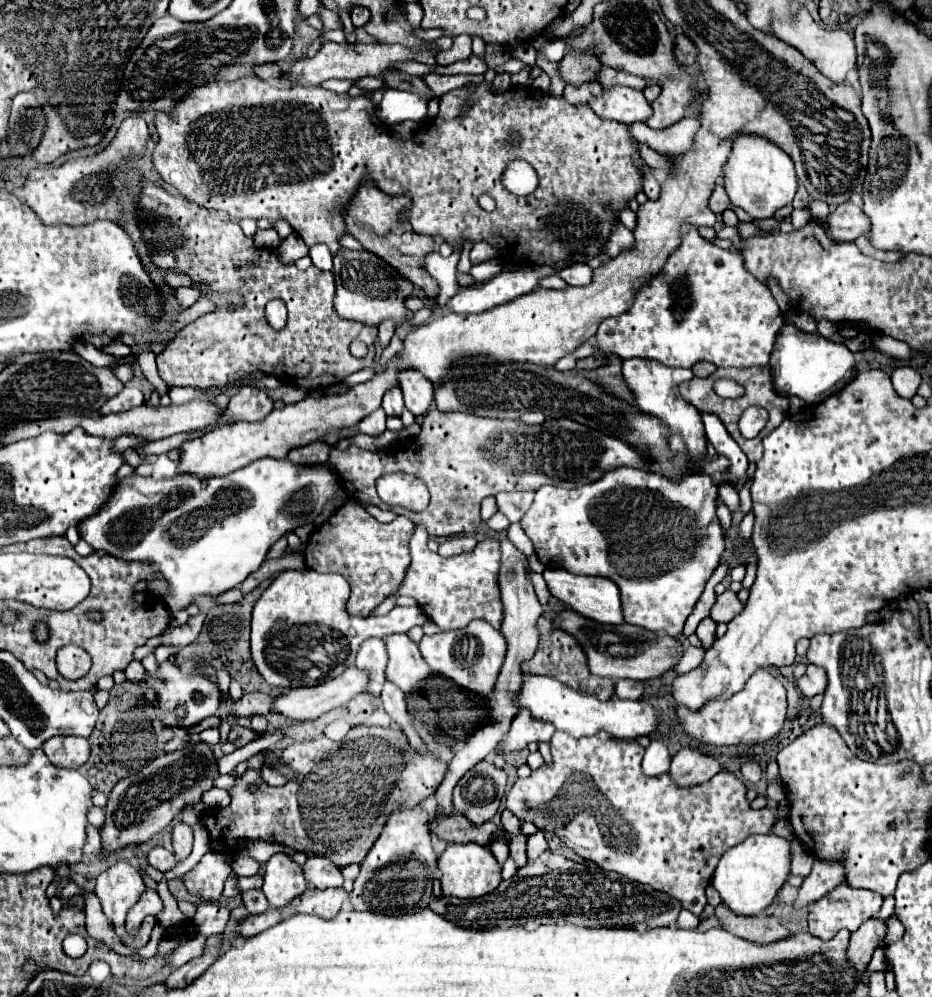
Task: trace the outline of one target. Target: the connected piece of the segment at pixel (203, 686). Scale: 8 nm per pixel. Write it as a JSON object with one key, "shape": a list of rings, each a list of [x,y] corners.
{"shape":[[[169,660],[159,666],[159,674],[163,676],[163,680],[157,680],[157,678],[149,676],[147,682],[141,682],[141,688],[143,690],[147,690],[147,688],[157,690],[159,704],[155,706],[155,712],[157,712],[157,716],[163,724],[177,726],[177,728],[189,728],[189,726],[195,726],[201,720],[205,720],[205,718],[209,718],[217,712],[221,692],[217,688],[217,684],[213,684],[205,676],[201,676],[193,670],[179,670]]]}

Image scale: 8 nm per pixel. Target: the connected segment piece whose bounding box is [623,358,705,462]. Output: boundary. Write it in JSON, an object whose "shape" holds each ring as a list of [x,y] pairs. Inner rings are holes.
{"shape":[[[631,358],[631,360],[623,360],[623,378],[625,378],[625,384],[629,386],[629,390],[633,390],[635,404],[641,408],[641,412],[657,416],[669,426],[671,450],[675,450],[675,452],[687,450],[693,456],[691,460],[699,462],[699,456],[703,456],[703,452],[705,452],[705,434],[703,434],[701,414],[697,408],[689,406],[689,402],[685,402],[681,398],[681,394],[677,394],[679,384],[691,380],[693,372],[685,370],[685,368],[669,368],[669,366],[663,366],[661,362],[653,362],[653,360]]]}

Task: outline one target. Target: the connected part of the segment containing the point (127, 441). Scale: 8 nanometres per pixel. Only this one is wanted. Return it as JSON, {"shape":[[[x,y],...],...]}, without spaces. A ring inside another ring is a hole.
{"shape":[[[121,436],[121,438],[117,438],[115,442],[113,442],[113,452],[123,452],[123,450],[127,450],[127,448],[137,448],[139,444],[141,444],[143,440],[141,438],[137,438],[137,436]]]}

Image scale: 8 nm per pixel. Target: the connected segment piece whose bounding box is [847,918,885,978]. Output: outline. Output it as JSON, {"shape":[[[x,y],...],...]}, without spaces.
{"shape":[[[873,918],[863,922],[859,930],[851,934],[847,956],[849,956],[849,964],[857,970],[857,978],[863,974],[863,970],[871,962],[873,950],[883,938],[885,938],[885,920],[873,920]]]}

